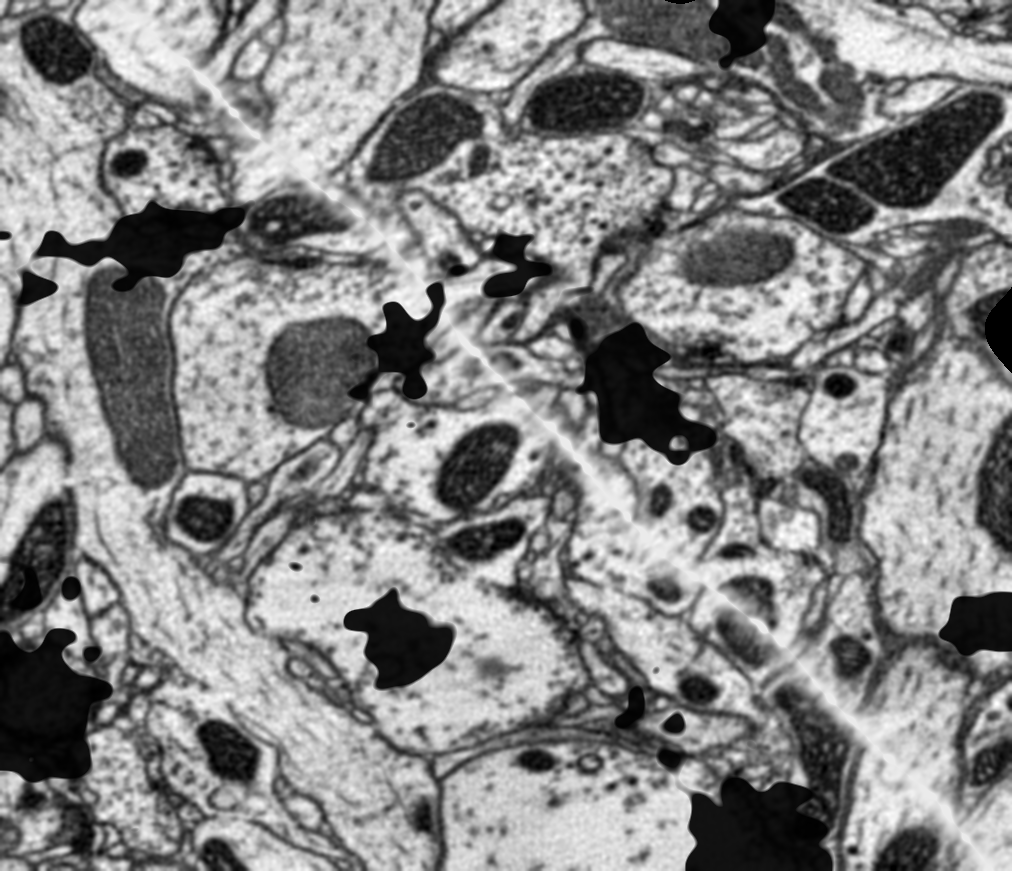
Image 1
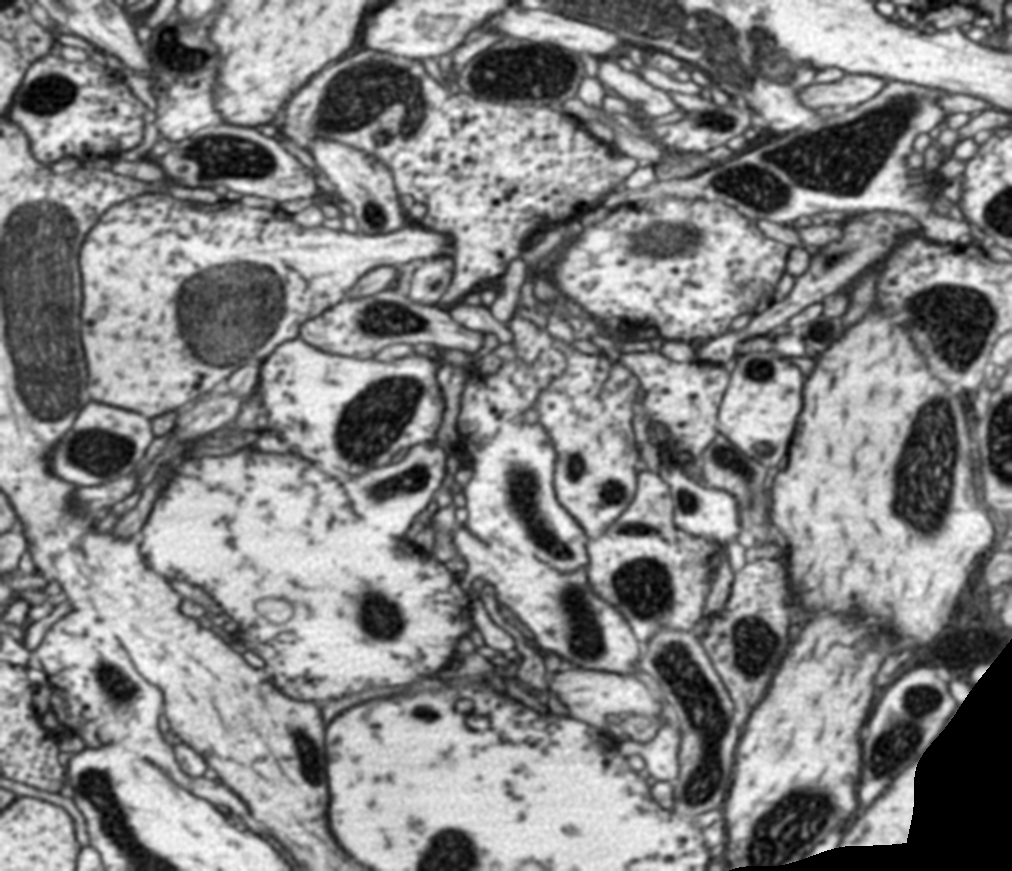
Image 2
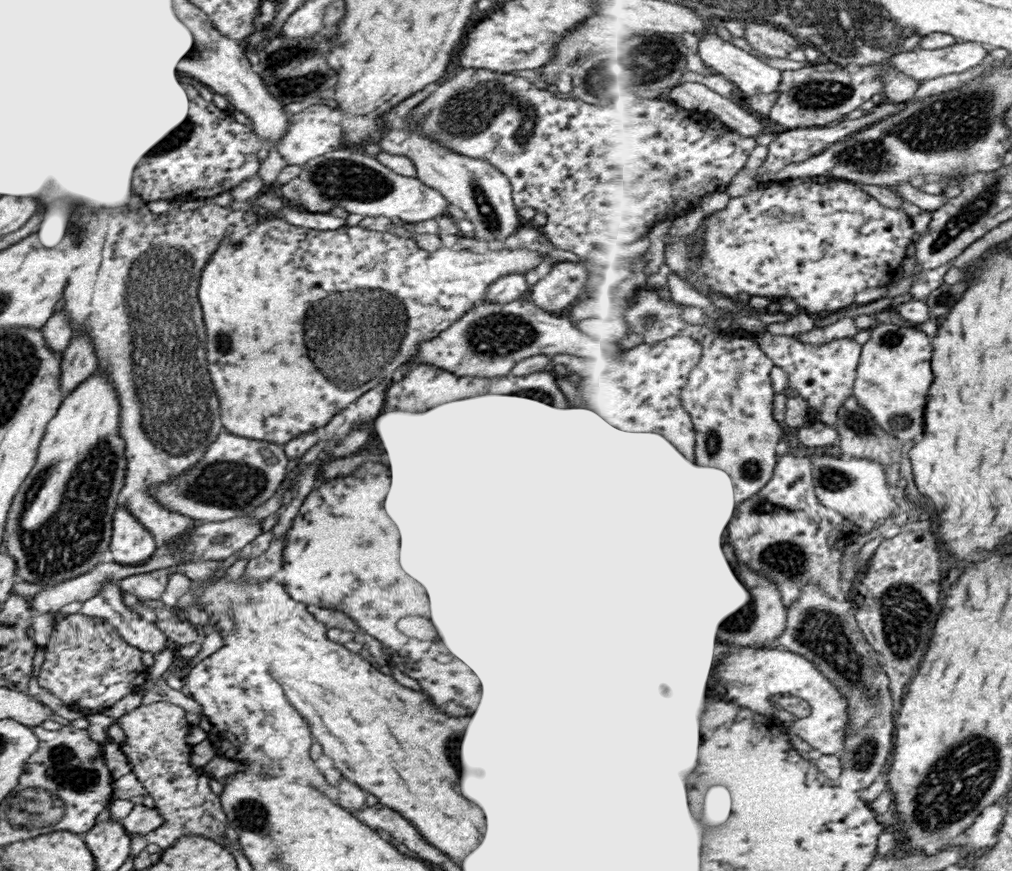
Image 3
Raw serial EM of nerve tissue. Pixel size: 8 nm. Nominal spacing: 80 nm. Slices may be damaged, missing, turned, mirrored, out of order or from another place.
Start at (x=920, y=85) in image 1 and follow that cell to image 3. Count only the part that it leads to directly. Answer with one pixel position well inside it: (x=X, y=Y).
(x=956, y=58)

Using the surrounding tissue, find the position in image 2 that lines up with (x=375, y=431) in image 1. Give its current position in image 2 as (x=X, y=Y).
(x=281, y=377)

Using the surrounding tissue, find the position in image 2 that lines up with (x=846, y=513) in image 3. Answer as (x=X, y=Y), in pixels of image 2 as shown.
(x=704, y=539)

